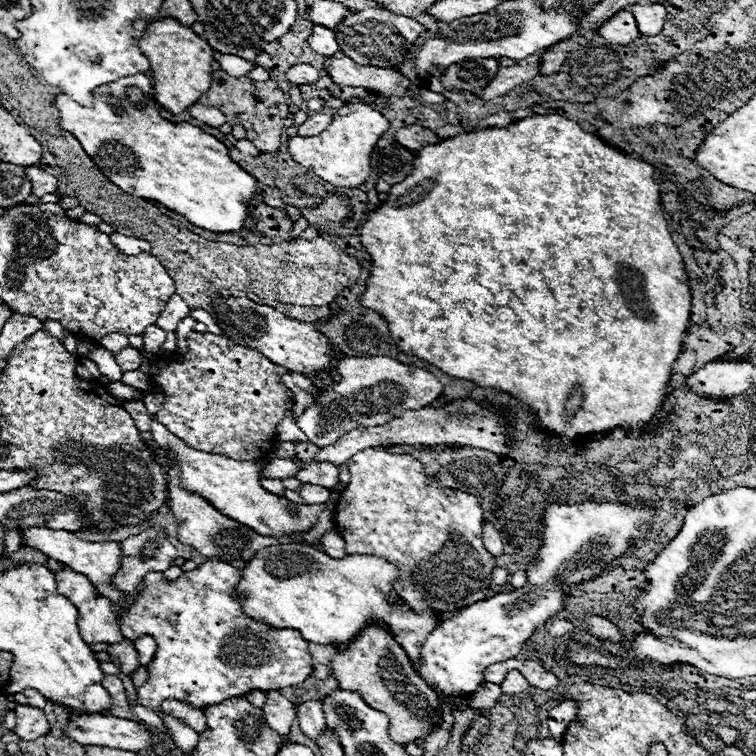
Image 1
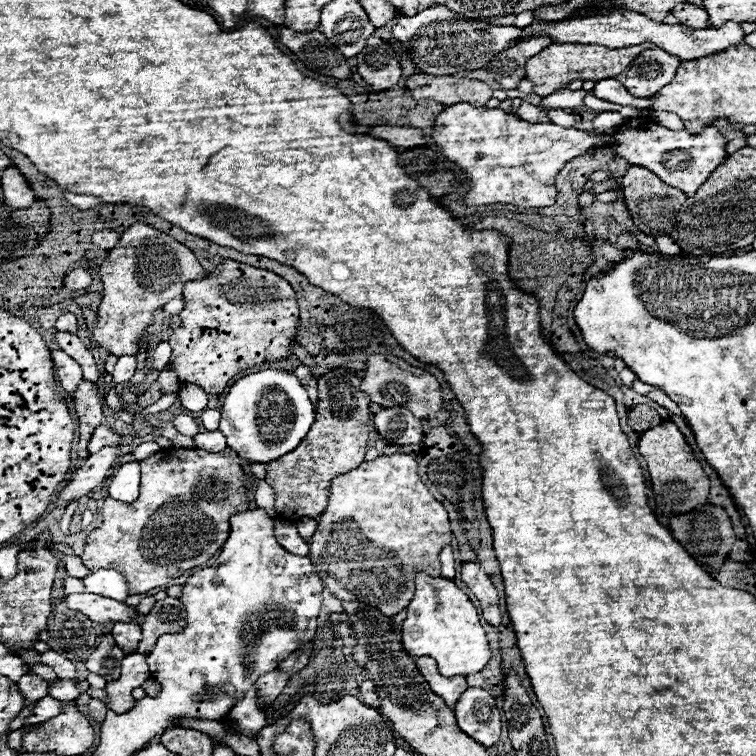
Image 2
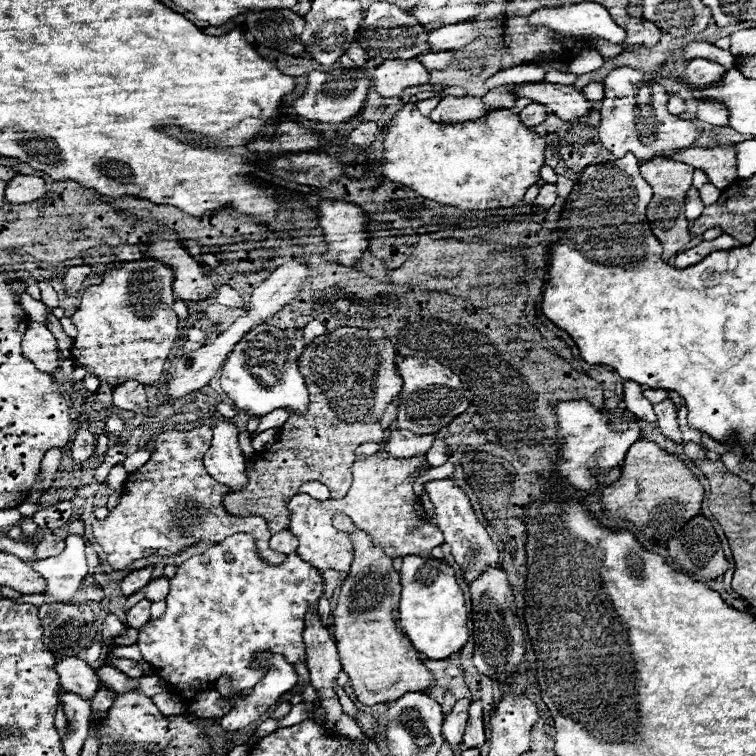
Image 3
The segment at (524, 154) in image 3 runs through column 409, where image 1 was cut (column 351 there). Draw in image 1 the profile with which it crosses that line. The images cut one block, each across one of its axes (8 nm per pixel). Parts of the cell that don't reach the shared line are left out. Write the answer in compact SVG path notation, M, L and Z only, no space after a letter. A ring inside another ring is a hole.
M346 104L336 110L330 126L318 136L294 136L288 142L292 158L310 168L322 180L338 188L356 188L370 176L370 152L378 138L390 128L390 122L368 104Z

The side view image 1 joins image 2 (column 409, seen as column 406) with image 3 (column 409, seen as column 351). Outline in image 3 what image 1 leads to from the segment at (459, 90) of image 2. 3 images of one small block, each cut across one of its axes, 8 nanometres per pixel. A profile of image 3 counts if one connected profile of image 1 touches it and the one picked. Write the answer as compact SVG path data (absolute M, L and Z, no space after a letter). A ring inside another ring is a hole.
M384 60L372 70L372 82L380 96L398 98L408 86L426 84L430 78L428 70L416 60Z

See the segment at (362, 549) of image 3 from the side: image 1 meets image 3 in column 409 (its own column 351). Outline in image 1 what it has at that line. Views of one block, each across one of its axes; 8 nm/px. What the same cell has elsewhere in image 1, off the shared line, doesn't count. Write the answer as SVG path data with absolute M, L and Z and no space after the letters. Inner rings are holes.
M372 622L364 626L348 644L338 644L330 668L342 690L358 692L370 708L380 710L390 718L390 738L394 738L394 742L404 746L410 740L424 738L436 724L436 692L420 678L404 648L382 622Z

